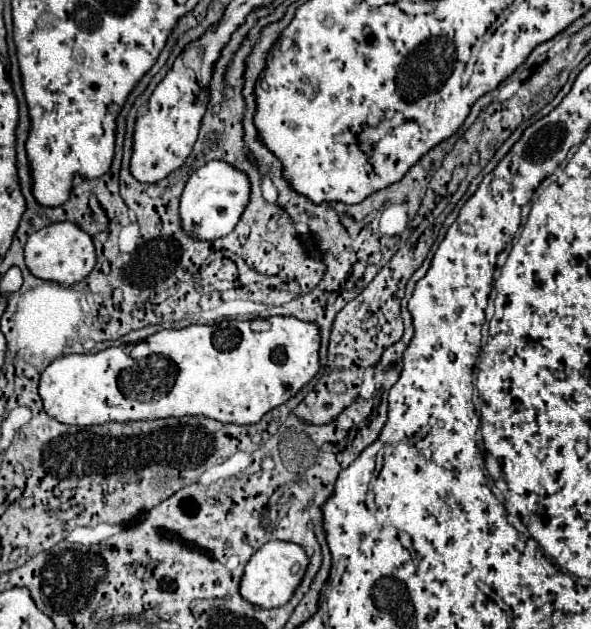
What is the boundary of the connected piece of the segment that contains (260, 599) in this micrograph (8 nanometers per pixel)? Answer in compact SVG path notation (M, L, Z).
M268 541L250 557L244 569L244 575L240 579L242 599L262 609L274 609L284 605L292 597L298 583L302 581L306 565L308 565L308 555L300 545L286 541Z

